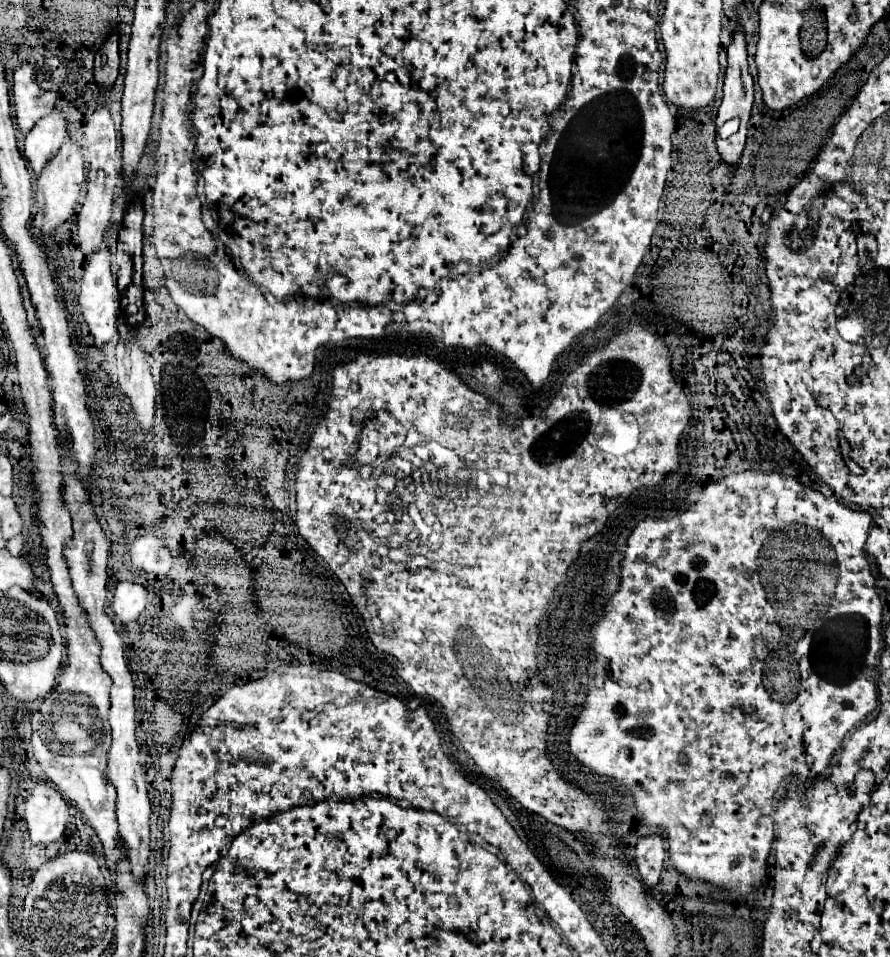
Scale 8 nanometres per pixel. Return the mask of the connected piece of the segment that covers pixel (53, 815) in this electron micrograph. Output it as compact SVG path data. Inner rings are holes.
M37 784L32 789L24 816L32 844L58 842L70 822L68 805L51 784Z

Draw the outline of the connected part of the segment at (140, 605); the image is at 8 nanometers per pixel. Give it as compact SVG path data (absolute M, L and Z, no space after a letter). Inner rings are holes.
M118 582L116 592L114 592L114 600L112 600L112 610L114 610L116 618L122 624L136 620L146 608L146 596L148 596L148 590L144 584Z

